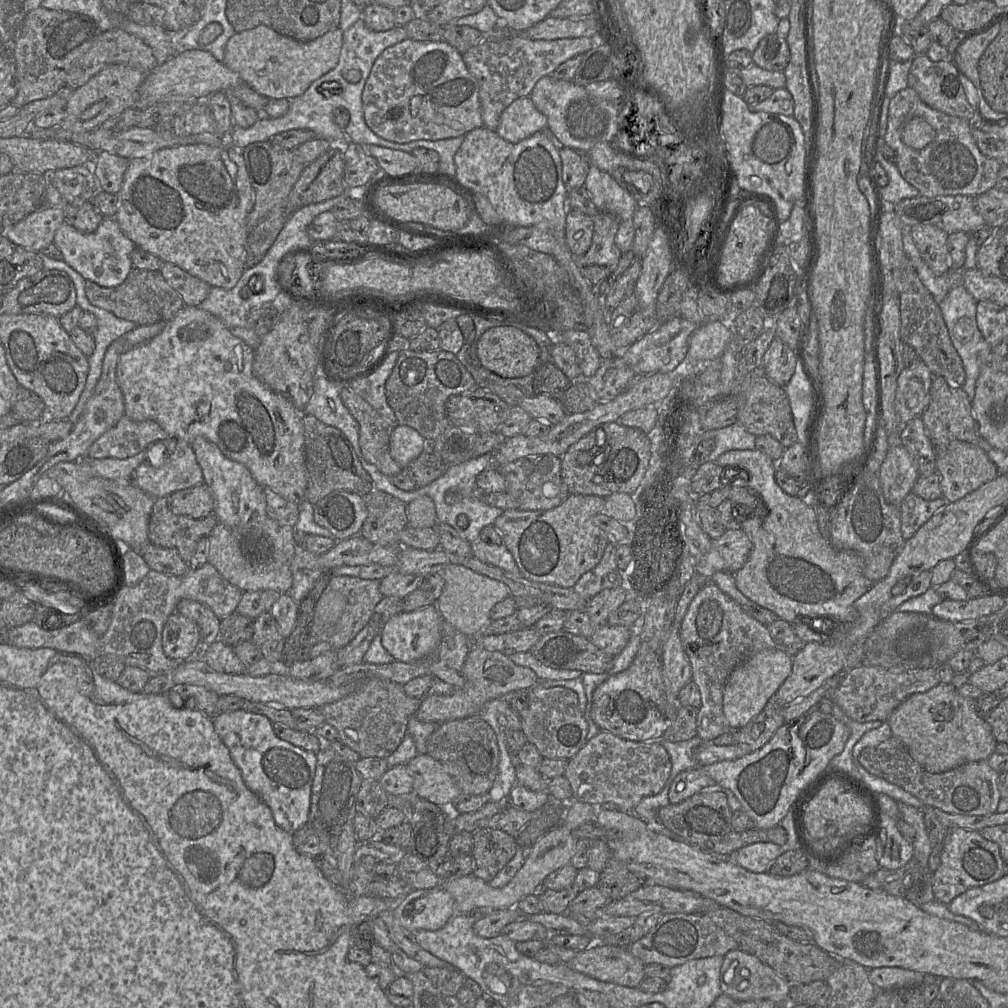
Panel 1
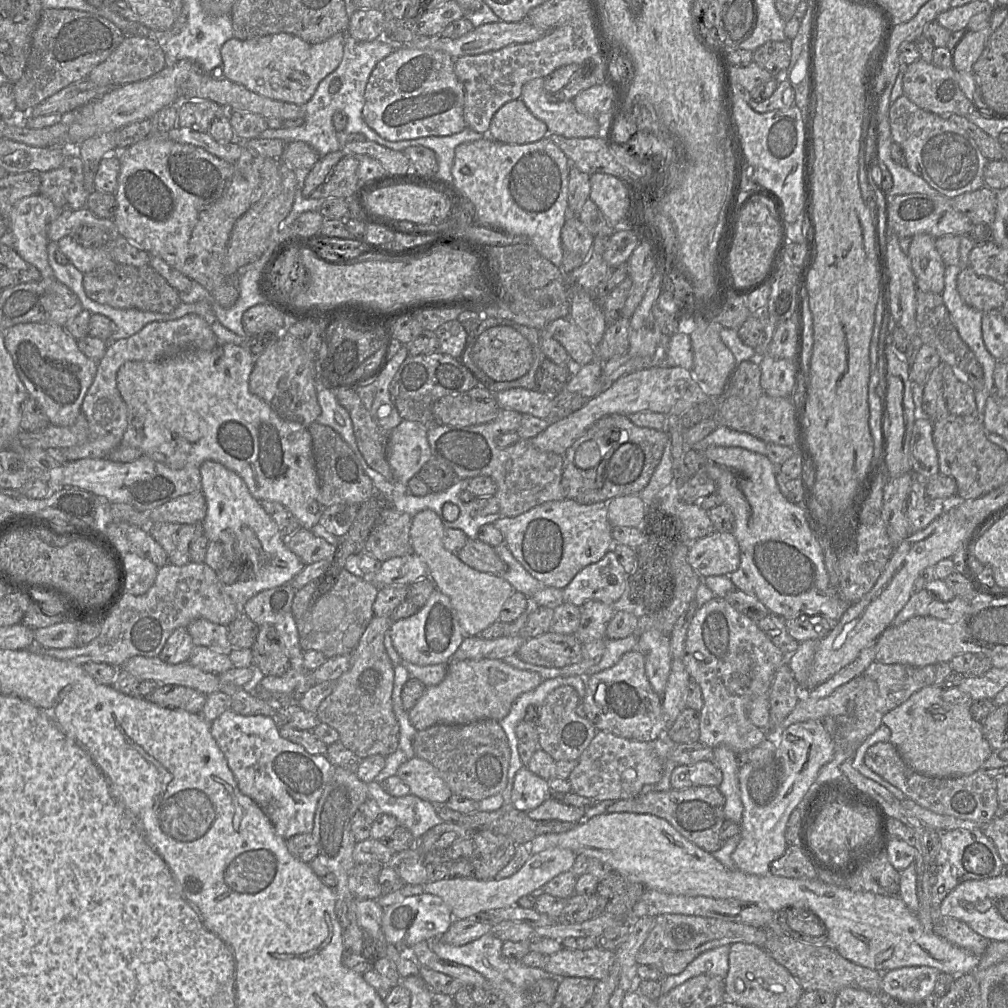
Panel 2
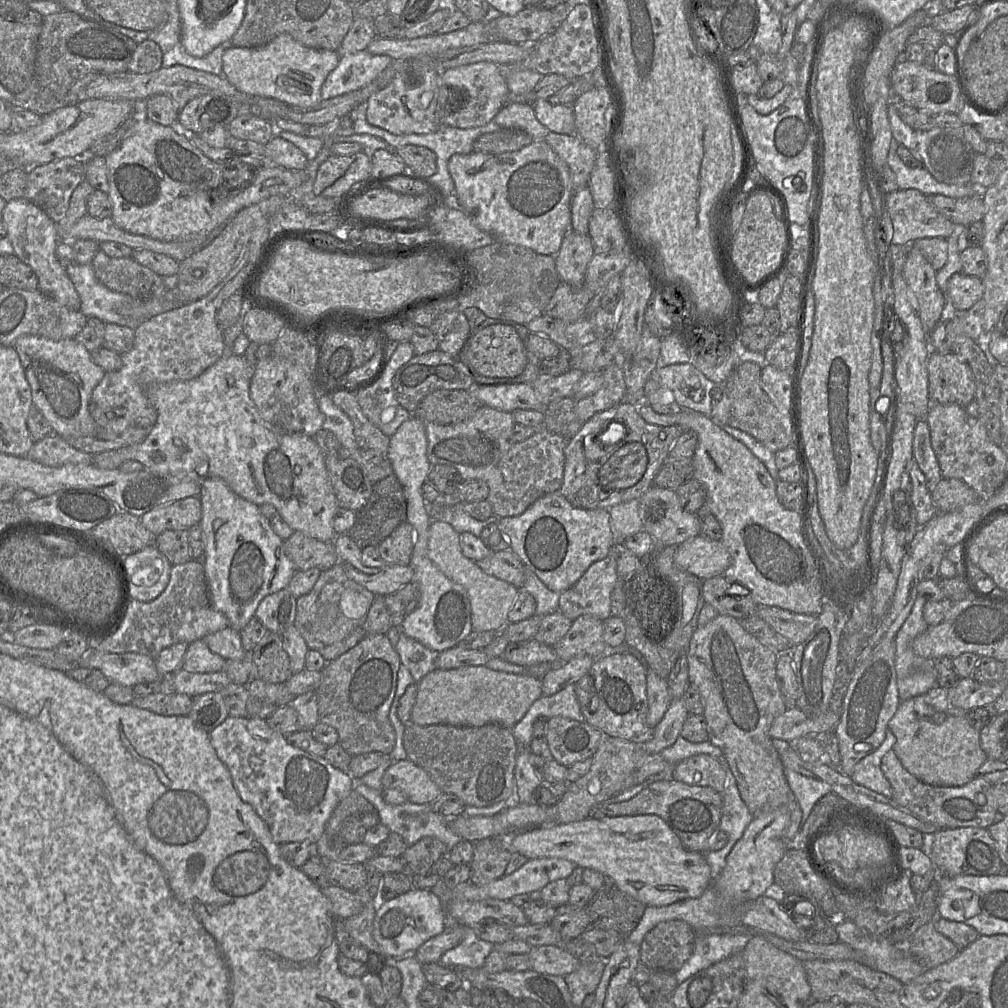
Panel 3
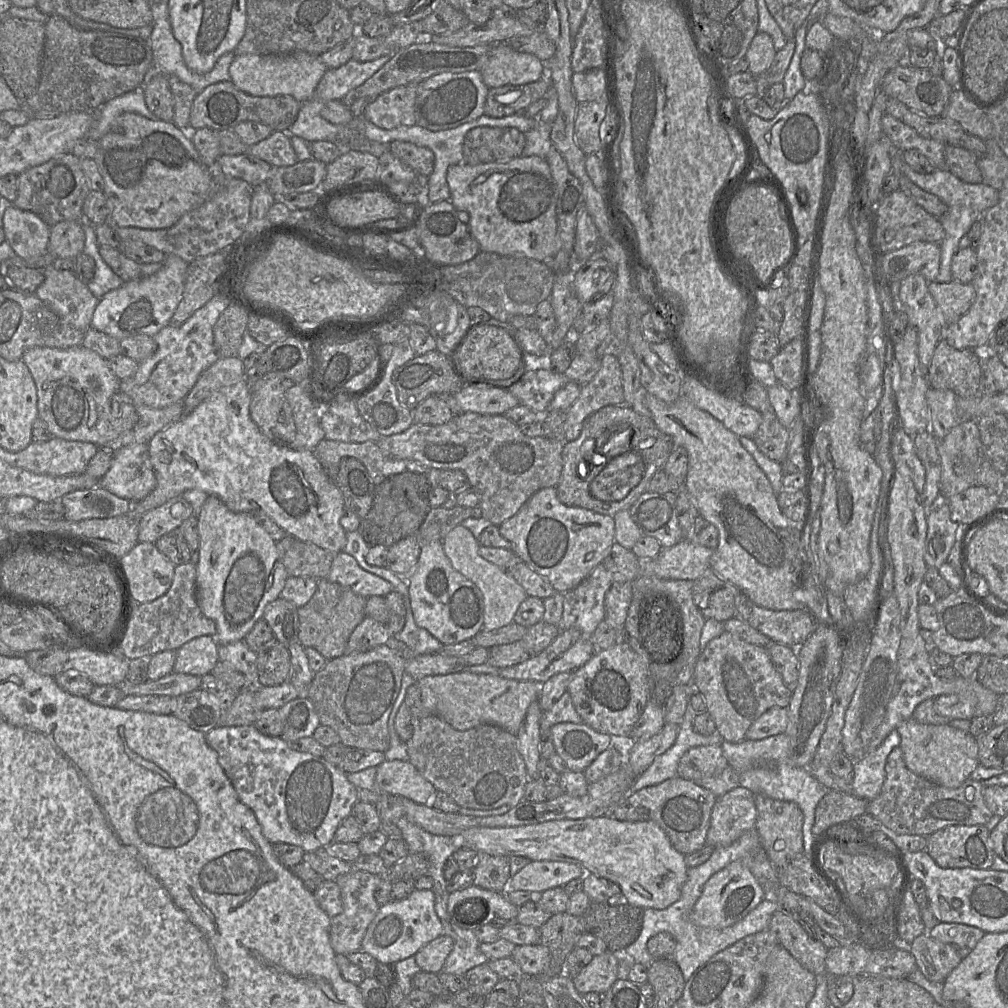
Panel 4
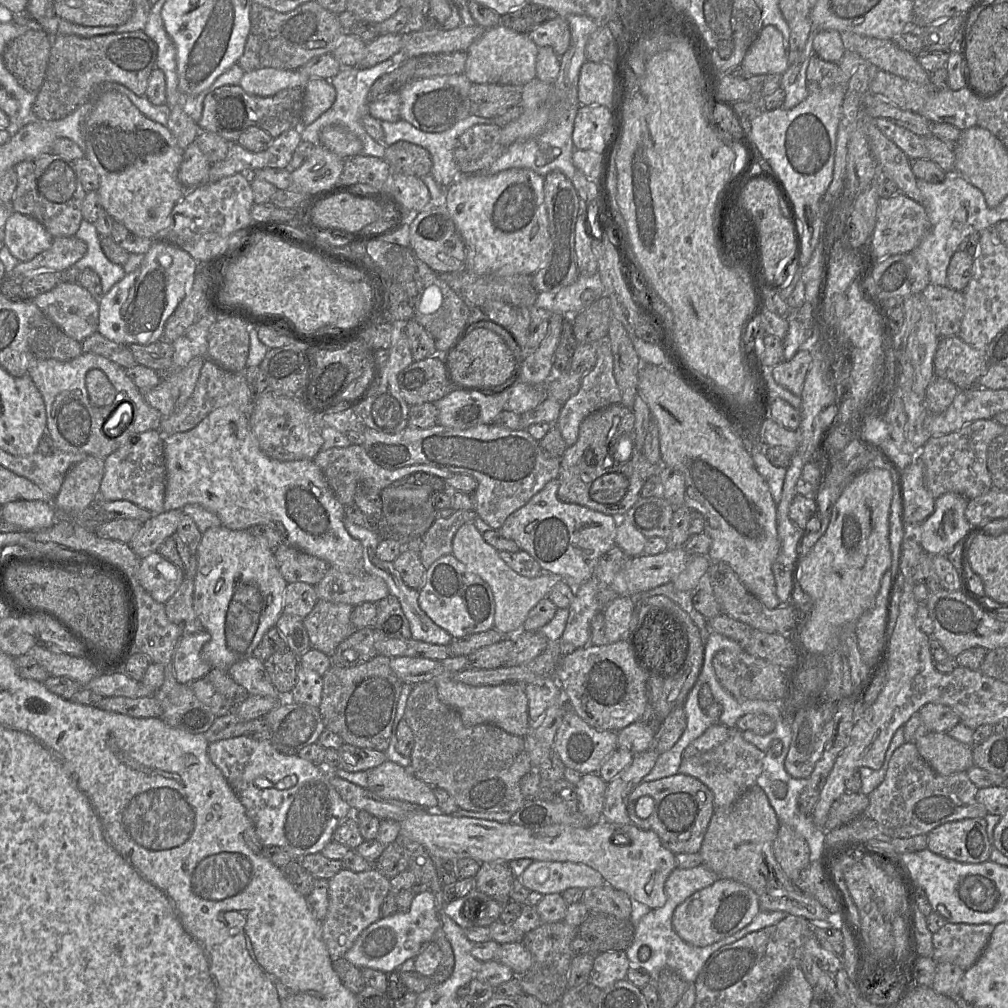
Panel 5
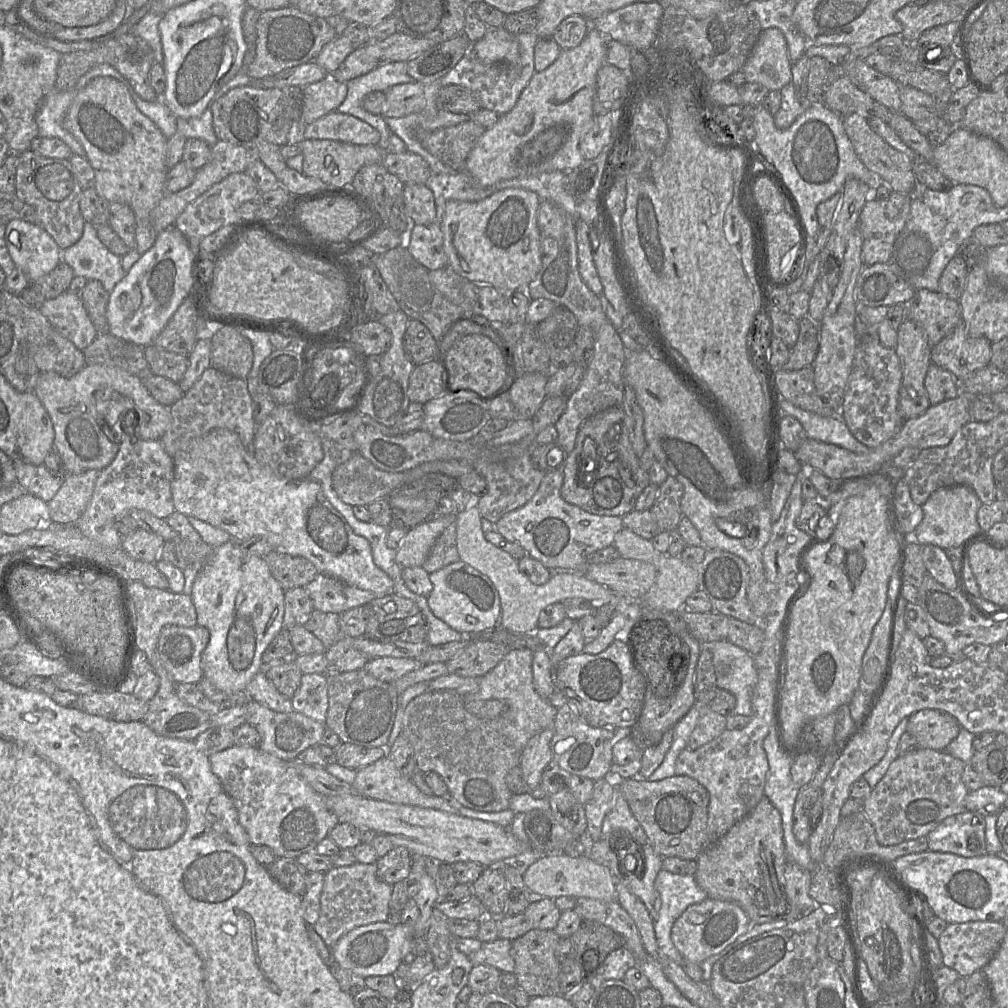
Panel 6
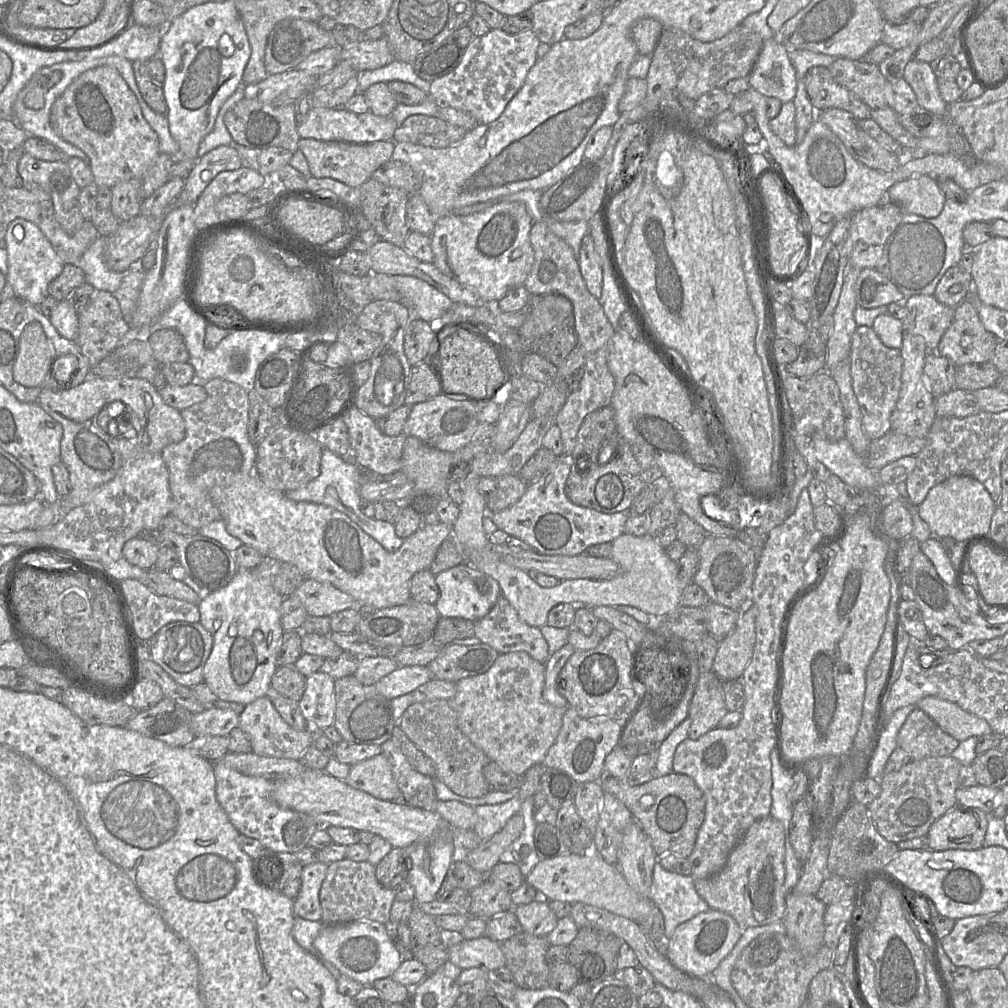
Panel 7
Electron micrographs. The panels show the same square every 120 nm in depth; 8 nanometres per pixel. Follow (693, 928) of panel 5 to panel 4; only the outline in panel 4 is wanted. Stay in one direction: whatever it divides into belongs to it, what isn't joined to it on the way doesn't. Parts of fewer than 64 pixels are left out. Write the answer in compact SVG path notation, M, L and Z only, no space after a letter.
M734 861L713 874L704 884L702 893L690 914L697 926L725 928L744 918L765 897L764 890L741 861Z

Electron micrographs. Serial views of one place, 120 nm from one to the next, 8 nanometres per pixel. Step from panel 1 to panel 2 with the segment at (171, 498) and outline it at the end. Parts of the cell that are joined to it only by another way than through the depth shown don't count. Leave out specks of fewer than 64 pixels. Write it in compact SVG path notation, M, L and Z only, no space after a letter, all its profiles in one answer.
M202 491L189 493L160 505L150 515L150 522L201 524L207 514Z

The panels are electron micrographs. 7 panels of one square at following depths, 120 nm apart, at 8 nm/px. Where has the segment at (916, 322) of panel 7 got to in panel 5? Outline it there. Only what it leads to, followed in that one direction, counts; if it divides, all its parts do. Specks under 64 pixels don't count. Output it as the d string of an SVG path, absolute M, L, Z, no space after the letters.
M929 283L921 294L934 315L939 338L958 335L964 316L962 291Z

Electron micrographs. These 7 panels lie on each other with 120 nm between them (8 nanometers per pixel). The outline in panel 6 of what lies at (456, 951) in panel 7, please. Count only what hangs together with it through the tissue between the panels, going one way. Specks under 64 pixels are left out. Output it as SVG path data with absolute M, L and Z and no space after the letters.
M498 938L492 942L482 943L478 951L467 957L474 966L493 966L501 973L514 973L515 963L511 956L511 940Z

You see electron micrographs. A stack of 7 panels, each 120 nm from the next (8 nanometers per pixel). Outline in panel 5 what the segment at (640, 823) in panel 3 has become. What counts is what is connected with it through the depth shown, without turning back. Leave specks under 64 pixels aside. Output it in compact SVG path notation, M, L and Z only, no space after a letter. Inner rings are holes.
M422 809L399 822L400 834L422 845L431 858L459 860L471 858L479 863L510 862L517 859L582 863L598 871L605 883L626 893L639 910L653 910L665 905L664 884L676 868L675 855L666 849L658 835L633 824L600 821L588 827L563 824L527 829L510 823L445 815ZM620 829L631 835L630 843L613 840Z

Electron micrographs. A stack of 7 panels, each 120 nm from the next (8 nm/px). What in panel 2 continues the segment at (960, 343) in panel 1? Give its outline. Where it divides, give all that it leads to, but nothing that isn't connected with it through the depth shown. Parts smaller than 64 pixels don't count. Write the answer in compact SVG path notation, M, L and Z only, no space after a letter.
M960 262L957 265L946 266L941 296L961 339L973 352L983 369L983 387L974 389L978 417L981 418L986 399L994 392L993 373L997 360L989 353L983 341L982 316L984 312L967 305L958 293L957 276L961 270Z

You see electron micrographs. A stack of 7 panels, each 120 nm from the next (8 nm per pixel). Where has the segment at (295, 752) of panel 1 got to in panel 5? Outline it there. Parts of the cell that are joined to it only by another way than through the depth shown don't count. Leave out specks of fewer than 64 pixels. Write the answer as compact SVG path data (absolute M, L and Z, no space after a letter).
M241 735L210 743L208 755L245 807L261 845L278 846L288 852L293 860L321 852L333 840L338 825L352 815L351 807L330 784L331 773L324 766L316 766L297 755L282 754L269 741L258 741Z

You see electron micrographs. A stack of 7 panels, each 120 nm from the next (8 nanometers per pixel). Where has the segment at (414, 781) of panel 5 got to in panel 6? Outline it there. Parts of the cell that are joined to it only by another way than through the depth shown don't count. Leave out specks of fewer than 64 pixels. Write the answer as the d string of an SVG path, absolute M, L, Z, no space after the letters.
M383 757L376 762L357 770L356 778L351 784L355 793L364 797L393 804L404 804L432 808L447 813L458 813L447 800L435 795L427 796L408 778L403 776L389 757Z

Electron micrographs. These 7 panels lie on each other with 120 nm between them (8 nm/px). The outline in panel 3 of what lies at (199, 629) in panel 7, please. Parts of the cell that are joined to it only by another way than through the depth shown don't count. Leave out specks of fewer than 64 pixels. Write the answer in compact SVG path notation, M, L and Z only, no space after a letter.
M201 639L188 645L182 669L191 673L215 673L223 669L225 659L213 653Z

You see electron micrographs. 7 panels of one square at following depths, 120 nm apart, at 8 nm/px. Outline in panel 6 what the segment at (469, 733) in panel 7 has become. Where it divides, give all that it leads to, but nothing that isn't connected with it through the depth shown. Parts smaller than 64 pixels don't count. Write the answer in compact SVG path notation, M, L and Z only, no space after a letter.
M528 648L511 649L488 673L480 678L477 694L480 699L504 700L507 710L498 718L488 721L490 726L508 737L518 750L523 750L528 741L545 729L554 726L557 708L543 699L533 684L533 651Z

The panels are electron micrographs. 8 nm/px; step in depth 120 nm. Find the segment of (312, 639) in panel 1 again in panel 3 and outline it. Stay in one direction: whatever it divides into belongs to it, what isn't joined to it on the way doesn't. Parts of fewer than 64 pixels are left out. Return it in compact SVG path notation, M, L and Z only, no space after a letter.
M342 563L322 571L313 589L296 599L294 626L308 649L319 652L331 662L354 648L365 637L365 622L376 596L351 580Z

